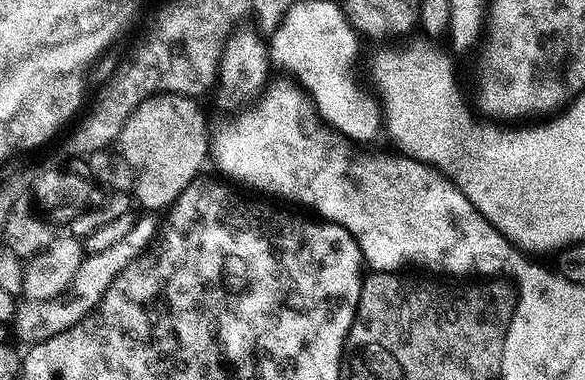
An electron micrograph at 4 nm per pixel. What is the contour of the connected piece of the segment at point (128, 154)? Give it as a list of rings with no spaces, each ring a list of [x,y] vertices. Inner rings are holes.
[[[153,95],[137,106],[135,113],[131,113],[131,117],[127,117],[123,125],[119,155],[134,169],[135,183],[131,195],[136,202],[138,199],[145,206],[142,208],[146,212],[161,213],[172,207],[179,193],[183,193],[183,189],[187,189],[187,185],[191,185],[191,181],[202,174],[201,166],[204,165],[205,159],[207,163],[210,158],[211,130],[209,131],[208,125],[205,124],[205,115],[197,103],[200,102],[188,95]]]

